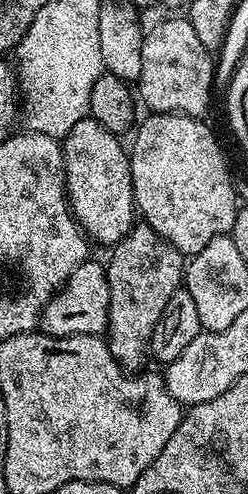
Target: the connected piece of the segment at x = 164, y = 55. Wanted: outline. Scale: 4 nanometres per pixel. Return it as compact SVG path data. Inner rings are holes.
M187 16L168 17L153 29L149 28L142 43L142 71L138 82L138 97L143 108L145 105L145 110L154 113L181 113L203 118L212 101L212 89L214 93L212 61L213 54L202 47Z

